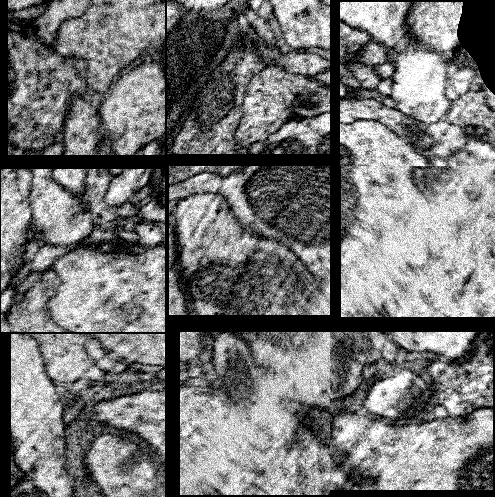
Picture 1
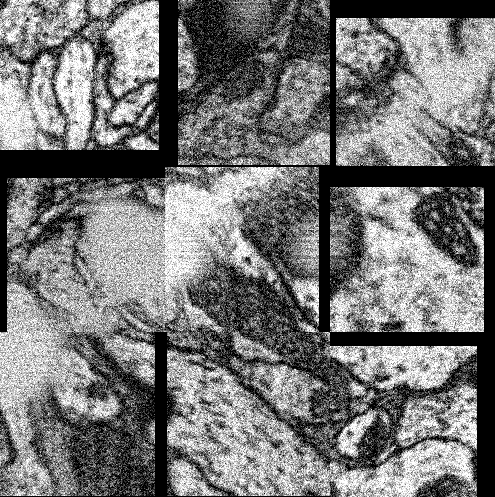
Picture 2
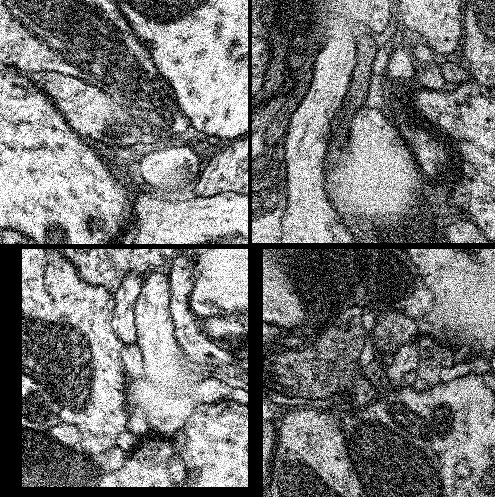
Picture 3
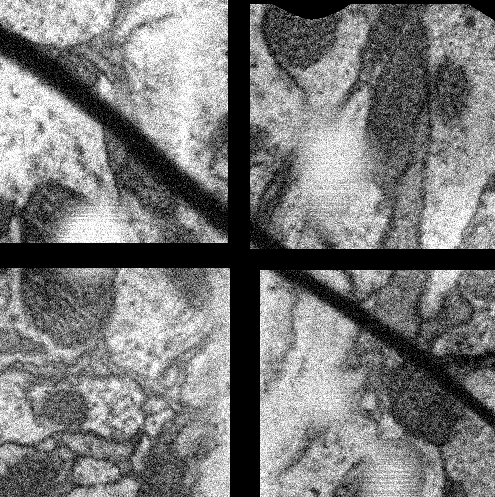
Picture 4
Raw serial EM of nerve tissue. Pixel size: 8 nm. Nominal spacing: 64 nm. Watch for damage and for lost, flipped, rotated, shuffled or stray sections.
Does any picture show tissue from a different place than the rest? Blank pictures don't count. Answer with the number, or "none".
none

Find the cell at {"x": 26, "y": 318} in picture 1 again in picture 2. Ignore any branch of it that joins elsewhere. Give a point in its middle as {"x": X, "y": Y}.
{"x": 63, "y": 288}

